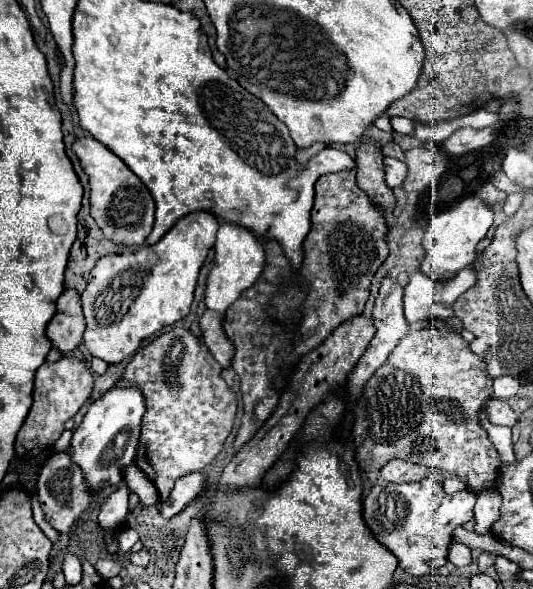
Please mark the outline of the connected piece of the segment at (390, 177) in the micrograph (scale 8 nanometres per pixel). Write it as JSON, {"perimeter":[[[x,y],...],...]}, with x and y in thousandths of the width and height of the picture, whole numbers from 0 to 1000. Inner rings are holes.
{"perimeter":[[[720,267],[720,284],[724,284],[724,314],[732,321],[747,317],[758,311],[762,304],[762,277],[758,273],[747,273],[747,270],[735,270],[735,267]]]}

